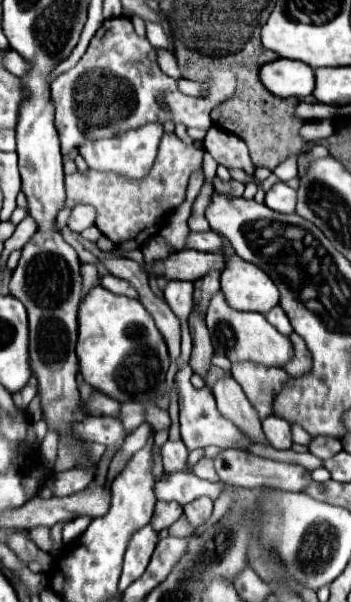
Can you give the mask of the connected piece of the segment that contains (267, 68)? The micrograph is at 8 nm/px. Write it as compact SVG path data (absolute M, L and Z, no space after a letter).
M278 58L260 68L260 82L282 98L306 98L314 90L314 70L298 60Z

